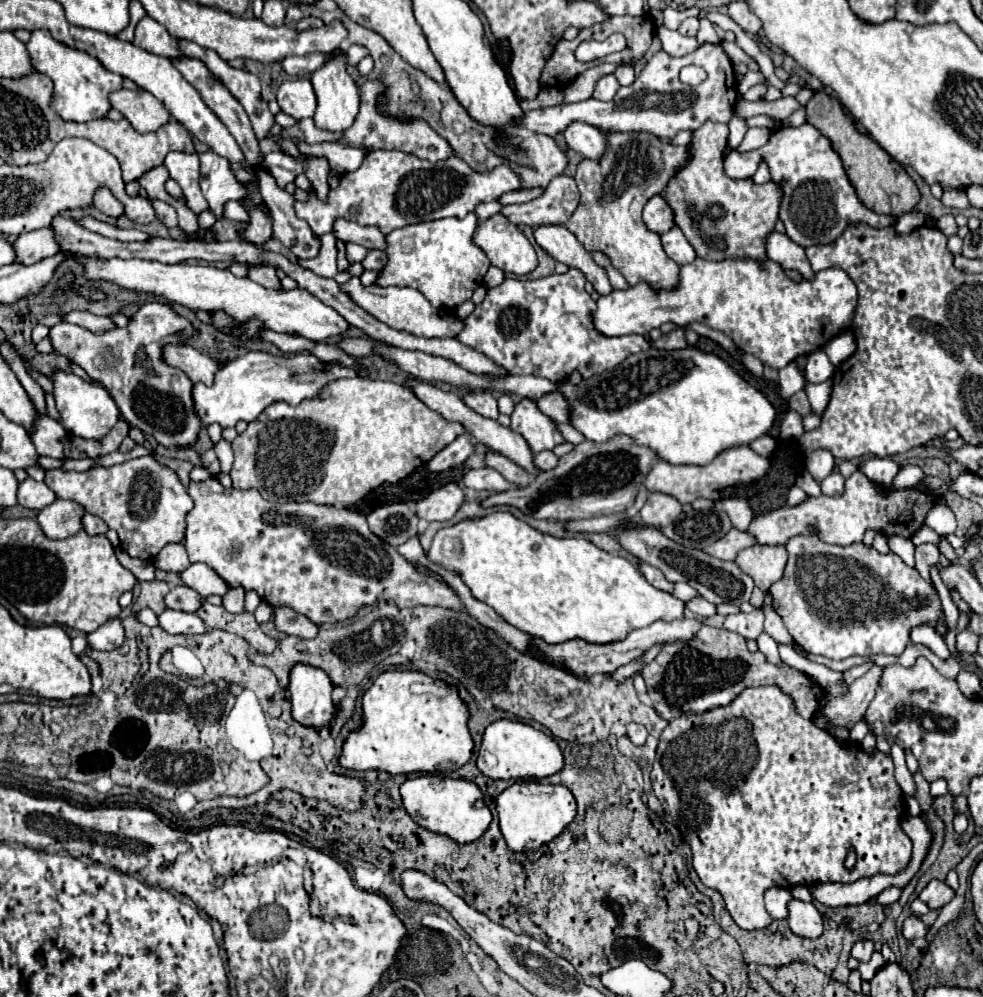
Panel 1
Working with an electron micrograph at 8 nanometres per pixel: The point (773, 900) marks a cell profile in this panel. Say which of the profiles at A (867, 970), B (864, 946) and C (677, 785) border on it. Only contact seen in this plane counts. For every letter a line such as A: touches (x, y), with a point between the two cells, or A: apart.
A: apart
B: apart
C: touches (764, 901)

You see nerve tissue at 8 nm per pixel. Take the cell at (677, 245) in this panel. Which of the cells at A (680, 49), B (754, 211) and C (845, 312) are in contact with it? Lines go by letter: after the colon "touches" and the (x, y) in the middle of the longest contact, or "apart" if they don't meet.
A: apart
B: touches (686, 239)
C: touches (688, 263)

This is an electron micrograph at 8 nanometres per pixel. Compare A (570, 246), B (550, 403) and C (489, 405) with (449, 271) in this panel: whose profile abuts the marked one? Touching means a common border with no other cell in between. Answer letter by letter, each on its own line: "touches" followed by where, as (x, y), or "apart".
A: apart
B: apart
C: apart

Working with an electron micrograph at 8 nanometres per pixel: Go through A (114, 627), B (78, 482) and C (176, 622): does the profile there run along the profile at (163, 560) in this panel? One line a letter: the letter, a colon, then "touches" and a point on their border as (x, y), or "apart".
A: apart
B: touches (164, 545)
C: apart

